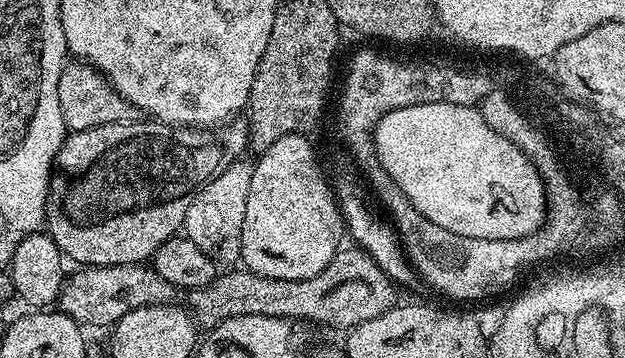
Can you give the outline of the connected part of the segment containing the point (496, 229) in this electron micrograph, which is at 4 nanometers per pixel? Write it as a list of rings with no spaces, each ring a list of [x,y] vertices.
[[[432,98],[386,114],[374,133],[376,160],[384,174],[400,187],[402,194],[423,216],[437,226],[483,240],[517,240],[543,228],[548,202],[545,185],[526,154],[487,124],[479,107],[471,104],[445,104]]]

